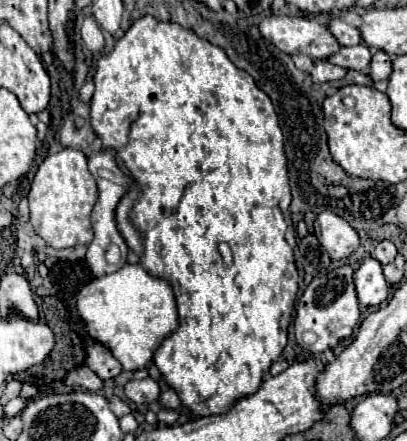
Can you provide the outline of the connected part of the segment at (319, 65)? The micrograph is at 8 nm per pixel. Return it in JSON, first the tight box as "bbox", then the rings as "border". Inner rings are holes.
{"bbox":[311,61,345,83],"border":[[[317,61],[313,71],[311,71],[311,77],[315,83],[327,83],[327,81],[337,81],[337,79],[343,79],[345,77],[345,69],[343,67],[337,67],[329,61]]]}

